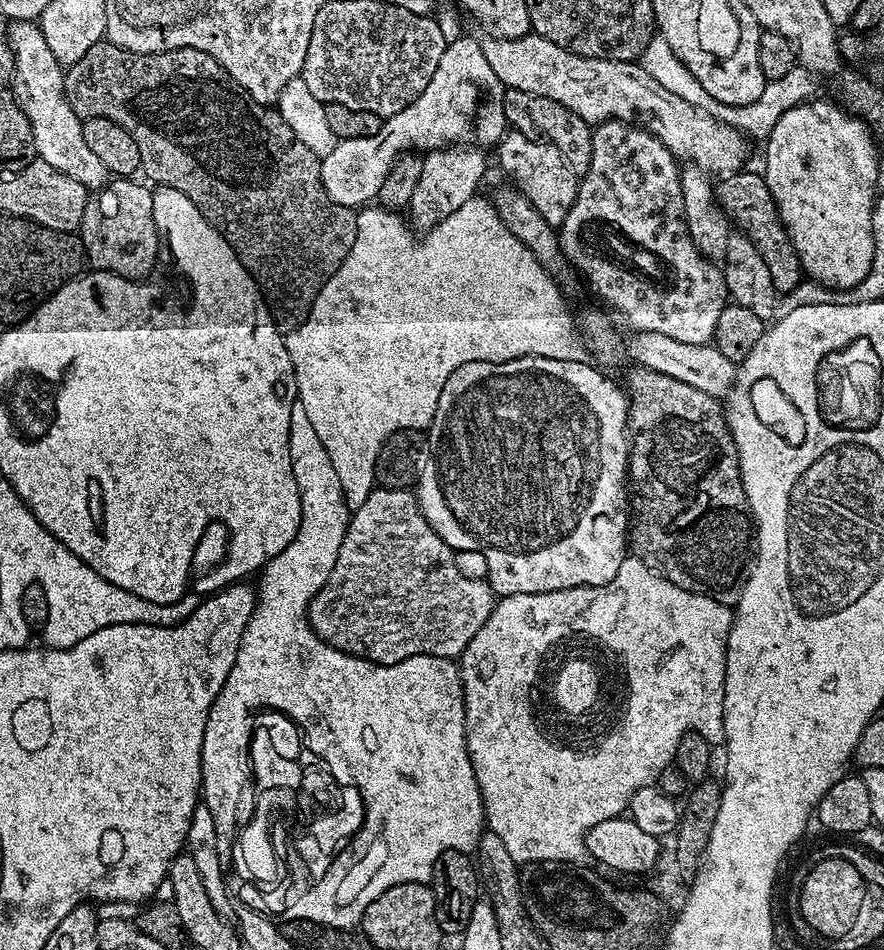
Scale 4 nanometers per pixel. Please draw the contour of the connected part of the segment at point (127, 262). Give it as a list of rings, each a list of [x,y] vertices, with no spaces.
[[[116,178],[95,189],[88,197],[88,205],[82,214],[82,222],[78,229],[78,235],[87,263],[93,269],[112,272],[116,276],[121,276],[127,280],[143,281],[152,272],[152,267],[156,264],[156,255],[160,252],[160,232],[158,222],[154,218],[152,209],[152,192],[146,190],[132,178]]]

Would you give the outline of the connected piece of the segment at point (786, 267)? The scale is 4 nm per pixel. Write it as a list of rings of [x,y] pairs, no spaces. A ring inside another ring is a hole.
[[[763,186],[757,188],[720,188],[716,194],[716,201],[724,215],[733,225],[736,224],[743,235],[754,242],[758,254],[762,254],[762,262],[770,266],[770,278],[774,278],[777,293],[783,294],[794,290],[800,281],[805,279],[804,267],[800,265],[798,254],[788,237],[788,229],[780,220],[776,203],[772,201],[770,190]]]

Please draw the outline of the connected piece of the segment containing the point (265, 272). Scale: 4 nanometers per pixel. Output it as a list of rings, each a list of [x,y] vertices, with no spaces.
[[[102,39],[78,62],[74,62],[64,74],[64,97],[70,102],[74,114],[80,117],[81,121],[90,118],[110,118],[110,122],[118,122],[138,142],[138,154],[140,155],[140,167],[143,175],[148,175],[153,180],[153,185],[162,188],[173,188],[182,190],[198,206],[198,210],[204,217],[212,223],[230,242],[234,254],[238,254],[241,268],[248,271],[251,283],[255,284],[262,298],[268,307],[268,313],[276,324],[276,329],[281,334],[287,334],[302,326],[302,322],[310,314],[312,303],[316,301],[317,294],[322,290],[322,286],[330,277],[342,266],[346,254],[350,254],[350,246],[354,246],[356,237],[356,212],[346,206],[338,206],[330,200],[323,188],[320,186],[320,162],[321,157],[315,156],[300,139],[298,133],[290,130],[290,126],[280,117],[279,111],[275,107],[260,104],[230,74],[226,74],[224,67],[210,54],[202,50],[193,48],[176,48],[173,52],[128,52],[124,48],[119,48],[108,43],[107,39]]]

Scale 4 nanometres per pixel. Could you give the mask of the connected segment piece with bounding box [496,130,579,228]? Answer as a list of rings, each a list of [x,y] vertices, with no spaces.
[[[510,130],[497,145],[498,160],[501,168],[513,178],[517,191],[534,206],[548,225],[558,228],[563,224],[574,198],[577,197],[579,177],[565,164],[558,148],[542,139],[532,140],[522,130]]]

